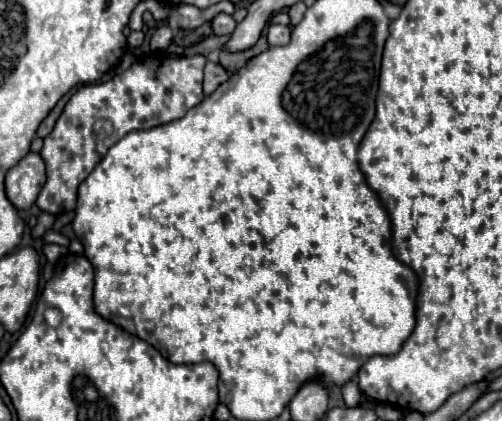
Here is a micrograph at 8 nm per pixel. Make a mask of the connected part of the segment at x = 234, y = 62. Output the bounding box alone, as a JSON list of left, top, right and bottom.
[220,32,268,74]

